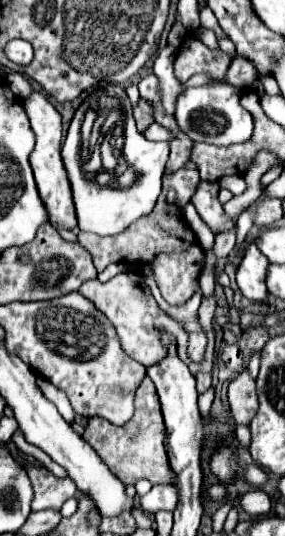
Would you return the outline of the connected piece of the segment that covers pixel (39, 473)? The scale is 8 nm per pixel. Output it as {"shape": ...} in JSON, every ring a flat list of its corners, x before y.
{"shape":[[24,463,24,469,32,481,34,499,32,499,32,511,42,509,60,509,66,499,70,499,76,493,74,481,68,477,54,477,46,467,42,465,30,465]]}

